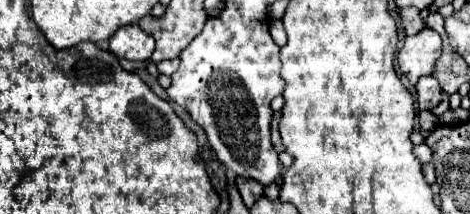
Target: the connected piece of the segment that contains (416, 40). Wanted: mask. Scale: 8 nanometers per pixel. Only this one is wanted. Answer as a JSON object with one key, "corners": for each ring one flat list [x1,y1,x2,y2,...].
{"corners":[[425,27,417,35,405,37,405,43,397,53,397,63,409,83,415,85,419,77,433,73,433,65,439,55,441,37,433,29]]}

